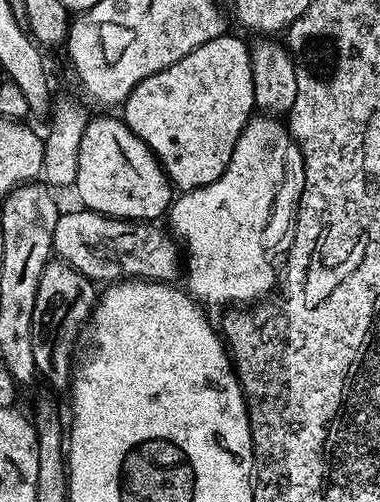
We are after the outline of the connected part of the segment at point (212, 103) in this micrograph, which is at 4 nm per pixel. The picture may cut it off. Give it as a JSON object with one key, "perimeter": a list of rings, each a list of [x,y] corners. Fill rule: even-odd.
{"perimeter":[[[232,34],[215,38],[191,50],[187,58],[179,58],[175,66],[167,66],[167,70],[159,70],[143,78],[143,82],[139,82],[139,86],[135,86],[135,90],[131,90],[125,100],[125,124],[153,151],[174,189],[190,192],[202,188],[215,182],[215,178],[219,178],[219,174],[227,170],[227,162],[231,162],[235,142],[239,142],[239,134],[255,112],[249,49],[248,43],[244,44]]]}

